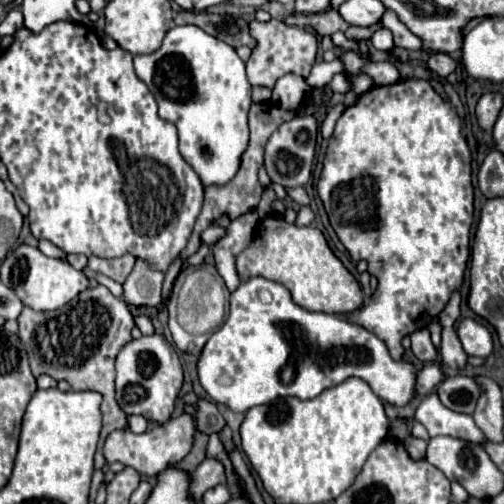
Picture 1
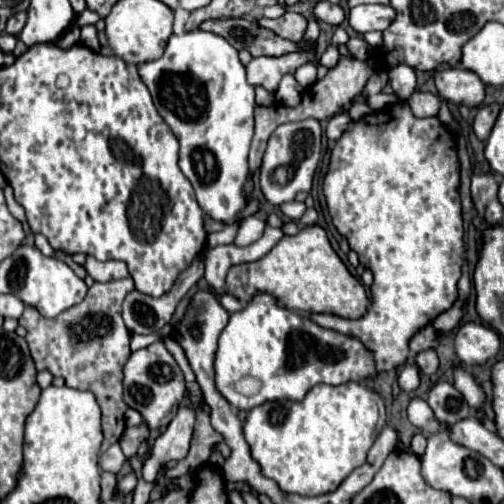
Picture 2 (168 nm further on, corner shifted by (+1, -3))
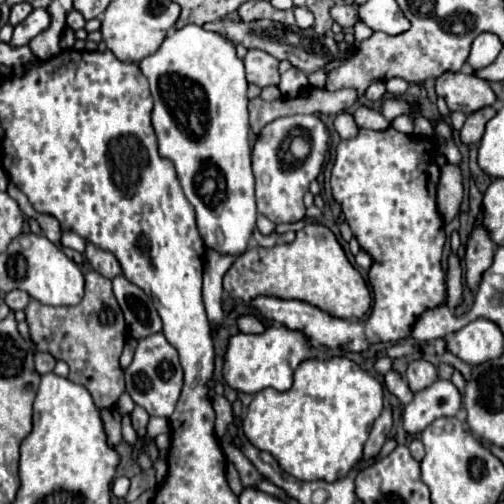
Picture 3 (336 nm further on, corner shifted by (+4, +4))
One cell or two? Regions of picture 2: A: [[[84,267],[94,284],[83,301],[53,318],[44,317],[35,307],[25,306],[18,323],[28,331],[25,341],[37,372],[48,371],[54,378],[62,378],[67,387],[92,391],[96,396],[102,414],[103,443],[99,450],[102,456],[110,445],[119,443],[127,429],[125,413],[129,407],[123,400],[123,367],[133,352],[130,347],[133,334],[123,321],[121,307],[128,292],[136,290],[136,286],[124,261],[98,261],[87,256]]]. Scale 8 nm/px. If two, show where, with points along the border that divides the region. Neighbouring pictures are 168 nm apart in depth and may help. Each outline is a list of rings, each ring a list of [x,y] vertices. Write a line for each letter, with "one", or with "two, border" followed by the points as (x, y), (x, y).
A: two, border (129, 276), (111, 280), (94, 282)

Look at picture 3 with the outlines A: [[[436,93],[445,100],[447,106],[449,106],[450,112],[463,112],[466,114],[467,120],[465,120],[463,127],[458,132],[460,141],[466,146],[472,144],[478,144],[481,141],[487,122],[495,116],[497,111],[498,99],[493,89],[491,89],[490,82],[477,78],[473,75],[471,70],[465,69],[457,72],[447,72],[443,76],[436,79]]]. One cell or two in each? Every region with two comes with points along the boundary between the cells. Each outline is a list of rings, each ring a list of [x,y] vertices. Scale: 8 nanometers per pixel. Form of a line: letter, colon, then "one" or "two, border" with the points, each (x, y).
A: two, border (496, 106), (487, 105), (467, 115)

